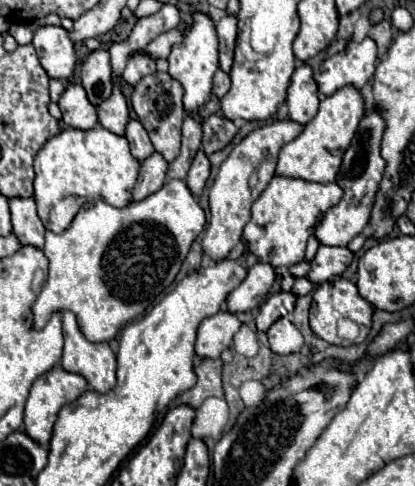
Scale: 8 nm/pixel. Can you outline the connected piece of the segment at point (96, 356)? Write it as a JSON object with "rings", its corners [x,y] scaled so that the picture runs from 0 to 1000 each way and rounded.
{"rings":[[[149,638],[154,728],[149,757],[198,770],[227,802],[265,802],[280,790],[280,728],[255,704],[217,704],[169,638]]]}

